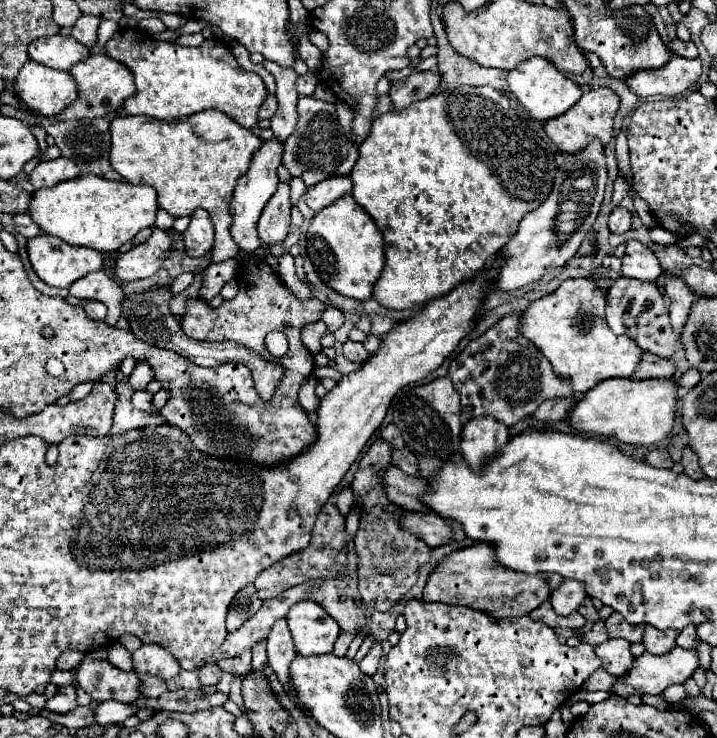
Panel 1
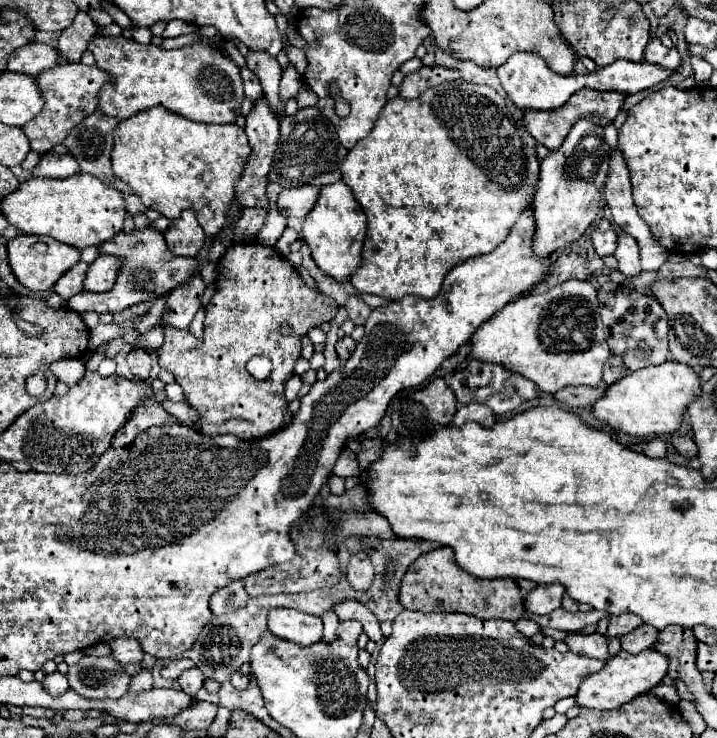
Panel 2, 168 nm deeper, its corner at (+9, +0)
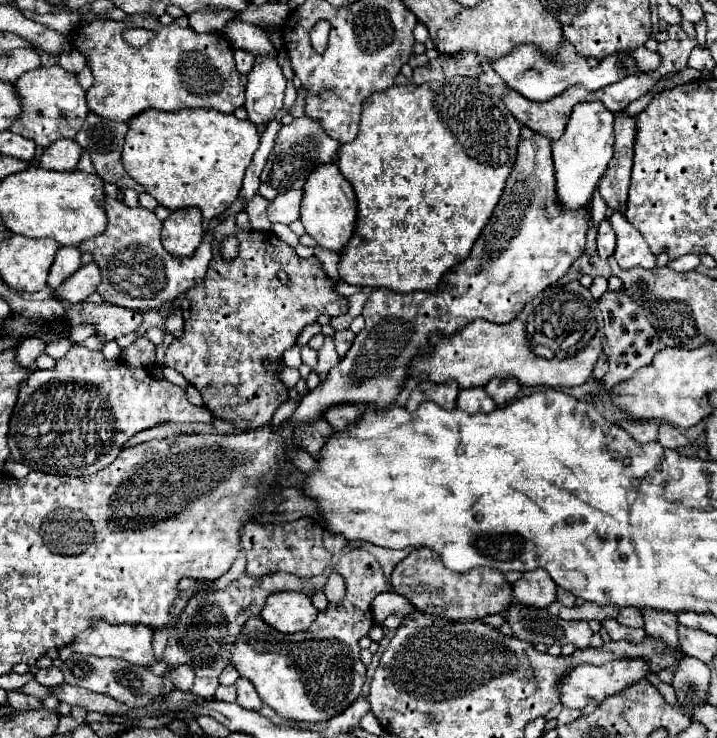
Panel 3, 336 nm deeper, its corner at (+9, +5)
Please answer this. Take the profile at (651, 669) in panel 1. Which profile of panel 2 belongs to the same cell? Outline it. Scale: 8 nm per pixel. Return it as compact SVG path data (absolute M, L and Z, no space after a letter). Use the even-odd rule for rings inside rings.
M656 649L642 651L638 655L630 655L628 651L620 651L616 657L610 657L602 671L590 675L582 681L576 701L580 707L594 707L594 709L616 709L624 703L632 701L634 697L646 693L648 689L656 687L668 675L668 657L660 655Z

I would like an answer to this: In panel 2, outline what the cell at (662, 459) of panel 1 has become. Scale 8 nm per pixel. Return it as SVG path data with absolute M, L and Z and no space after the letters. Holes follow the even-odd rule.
M652 439L652 441L648 441L648 443L636 443L636 445L632 445L632 449L638 451L638 453L648 455L648 457L652 457L652 459L662 459L662 457L666 457L666 443L664 443L662 439Z

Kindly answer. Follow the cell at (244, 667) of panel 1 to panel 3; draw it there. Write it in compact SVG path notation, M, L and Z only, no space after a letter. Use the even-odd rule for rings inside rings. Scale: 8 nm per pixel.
M238 678L236 688L238 688L238 698L236 698L236 702L238 702L240 706L244 706L244 708L248 708L248 710L258 710L256 706L262 706L260 696L256 694L254 686L252 686L246 678Z

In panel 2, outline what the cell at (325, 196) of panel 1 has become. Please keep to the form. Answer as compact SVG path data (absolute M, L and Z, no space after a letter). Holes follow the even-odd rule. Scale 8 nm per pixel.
M292 187L284 189L278 197L278 209L282 209L284 217L300 217L304 219L314 203L318 201L320 187Z

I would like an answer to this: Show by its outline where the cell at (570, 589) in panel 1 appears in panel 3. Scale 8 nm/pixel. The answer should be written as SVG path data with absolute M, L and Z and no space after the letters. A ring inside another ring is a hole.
M544 570L524 572L512 590L518 602L534 608L546 608L556 600L556 584Z

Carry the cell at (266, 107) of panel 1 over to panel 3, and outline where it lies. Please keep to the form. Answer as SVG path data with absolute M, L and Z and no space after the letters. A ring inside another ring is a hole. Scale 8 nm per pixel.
M234 50L234 60L236 60L238 72L248 74L252 70L252 64L254 64L254 54L248 54L246 50Z

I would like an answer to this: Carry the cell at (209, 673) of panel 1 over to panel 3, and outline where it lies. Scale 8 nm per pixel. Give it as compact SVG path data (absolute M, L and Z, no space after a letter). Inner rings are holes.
M172 666L170 680L178 690L190 690L194 684L194 670L190 666Z

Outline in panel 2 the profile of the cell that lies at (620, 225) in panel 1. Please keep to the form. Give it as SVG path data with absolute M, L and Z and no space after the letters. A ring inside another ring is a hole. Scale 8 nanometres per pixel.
M602 219L594 231L592 231L592 243L594 243L594 249L600 257L604 255L612 255L616 251L616 231L612 227L610 221Z

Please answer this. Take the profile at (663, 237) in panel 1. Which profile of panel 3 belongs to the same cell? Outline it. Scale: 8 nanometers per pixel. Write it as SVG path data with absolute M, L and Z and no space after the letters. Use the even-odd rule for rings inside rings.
M626 112L616 114L616 146L614 158L610 160L602 180L600 192L606 200L608 208L624 212L630 188L630 172L632 172L632 158L634 158L634 138L636 138L636 118L628 116Z

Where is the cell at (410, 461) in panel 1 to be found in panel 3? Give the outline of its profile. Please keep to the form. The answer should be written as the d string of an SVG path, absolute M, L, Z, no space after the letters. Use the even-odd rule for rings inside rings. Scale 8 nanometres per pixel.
M340 404L328 408L328 412L324 412L324 420L330 422L334 430L346 430L348 424L352 424L360 414L362 408L358 404Z

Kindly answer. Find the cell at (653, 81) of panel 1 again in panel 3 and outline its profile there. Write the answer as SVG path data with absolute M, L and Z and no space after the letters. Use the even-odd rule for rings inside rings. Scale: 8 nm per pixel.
M562 40L562 44L560 44L554 58L544 56L542 50L538 46L534 46L534 44L520 44L516 48L512 48L500 60L494 60L490 64L502 76L502 80L506 82L508 88L512 88L512 90L520 92L524 98L536 100L536 102L550 100L550 98L562 94L566 88L570 88L574 84L582 84L588 92L594 92L594 90L600 90L600 88L604 88L608 84L614 84L614 82L626 78L628 74L640 74L636 70L636 64L634 64L632 58L626 58L624 68L620 68L616 54L606 56L596 68L590 68L586 58L576 54L576 48L572 44L568 44L568 40Z

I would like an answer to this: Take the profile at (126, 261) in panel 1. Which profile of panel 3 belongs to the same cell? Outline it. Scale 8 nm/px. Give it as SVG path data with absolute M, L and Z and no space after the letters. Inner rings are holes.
M90 262L90 264L82 266L80 270L76 270L76 274L72 274L72 278L68 278L68 282L64 282L64 286L60 286L60 290L52 292L52 296L64 298L64 302L78 304L96 292L98 282L100 282L100 268Z

